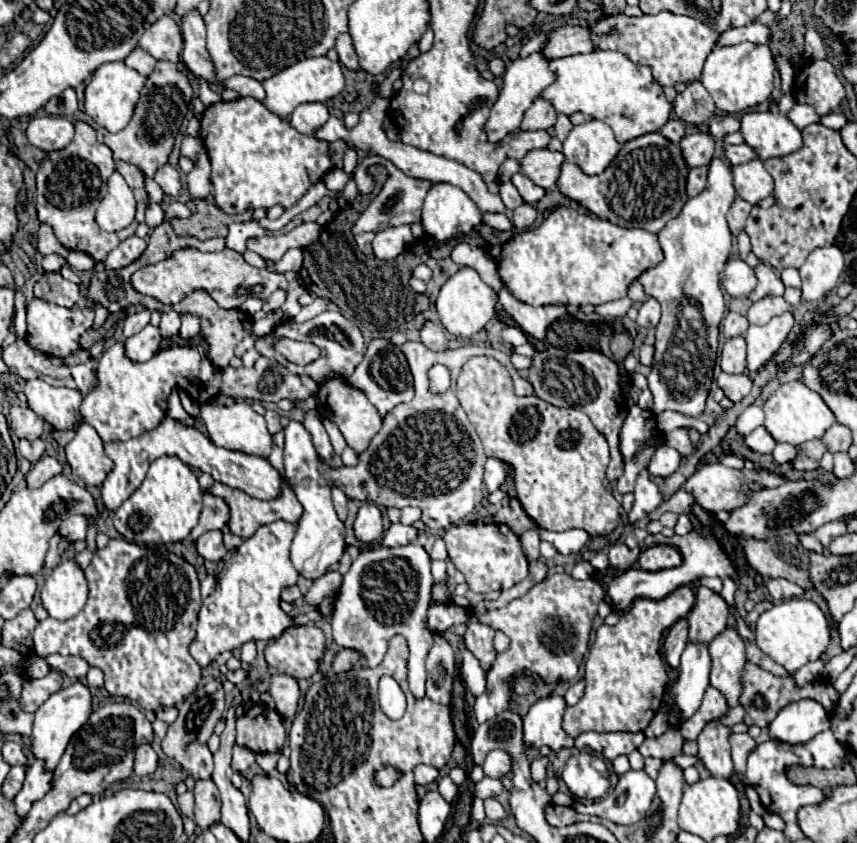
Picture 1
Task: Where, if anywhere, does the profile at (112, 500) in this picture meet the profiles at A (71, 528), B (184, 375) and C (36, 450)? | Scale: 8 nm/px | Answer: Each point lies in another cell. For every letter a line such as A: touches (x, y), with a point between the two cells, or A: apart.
A: apart
B: touches (138, 436)
C: apart

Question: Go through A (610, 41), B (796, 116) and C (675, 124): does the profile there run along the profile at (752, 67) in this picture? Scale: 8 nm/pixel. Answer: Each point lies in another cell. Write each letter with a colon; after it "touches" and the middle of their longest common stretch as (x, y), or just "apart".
A: touches (704, 62)
B: apart
C: apart

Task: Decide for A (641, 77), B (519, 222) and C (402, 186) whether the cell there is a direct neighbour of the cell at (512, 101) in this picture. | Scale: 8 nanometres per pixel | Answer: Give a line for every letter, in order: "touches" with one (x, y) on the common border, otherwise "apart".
A: touches (552, 82)
B: apart
C: apart

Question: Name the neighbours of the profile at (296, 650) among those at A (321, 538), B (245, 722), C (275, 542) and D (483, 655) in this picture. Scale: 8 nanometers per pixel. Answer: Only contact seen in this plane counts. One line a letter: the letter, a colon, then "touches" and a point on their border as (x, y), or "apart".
A: apart
B: apart
C: touches (287, 628)
D: apart

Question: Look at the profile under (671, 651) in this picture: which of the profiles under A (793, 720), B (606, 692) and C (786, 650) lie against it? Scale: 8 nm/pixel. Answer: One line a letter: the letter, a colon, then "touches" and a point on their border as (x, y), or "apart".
A: apart
B: touches (663, 637)
C: apart

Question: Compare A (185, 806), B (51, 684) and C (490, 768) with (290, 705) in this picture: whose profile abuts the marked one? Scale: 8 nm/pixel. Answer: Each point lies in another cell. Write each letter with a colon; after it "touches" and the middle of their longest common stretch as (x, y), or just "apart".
A: apart
B: apart
C: apart

